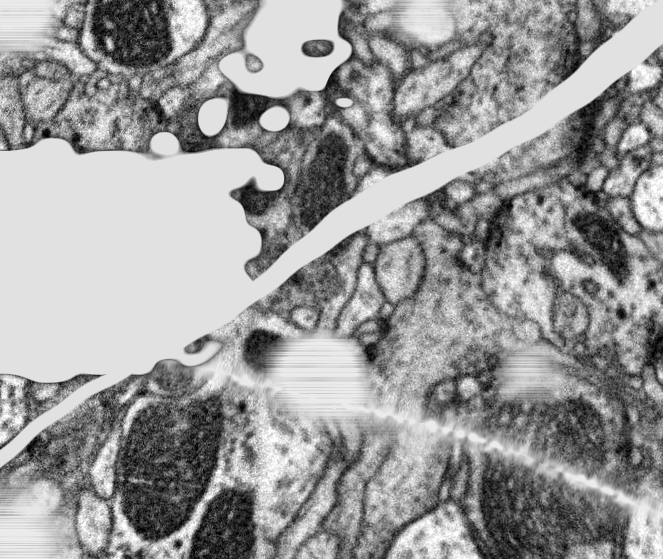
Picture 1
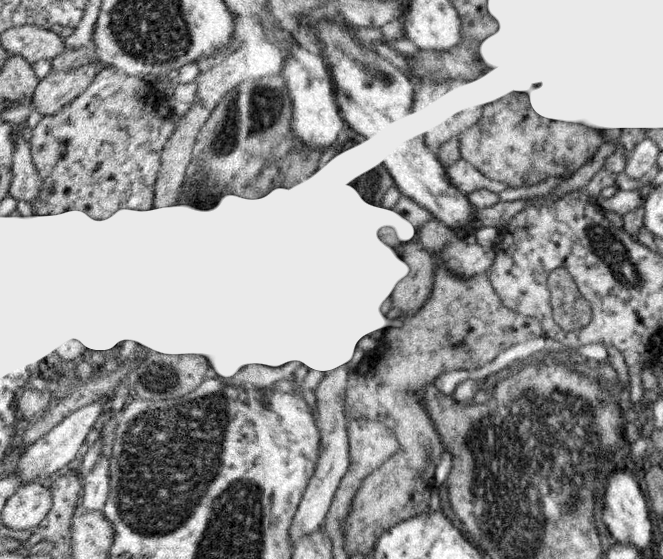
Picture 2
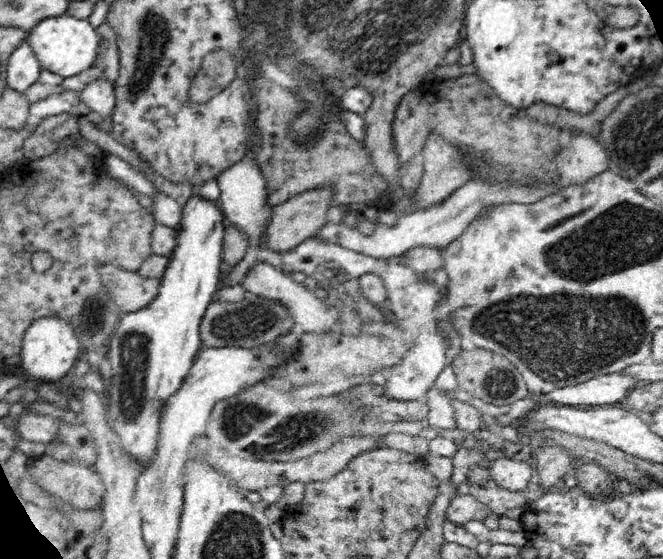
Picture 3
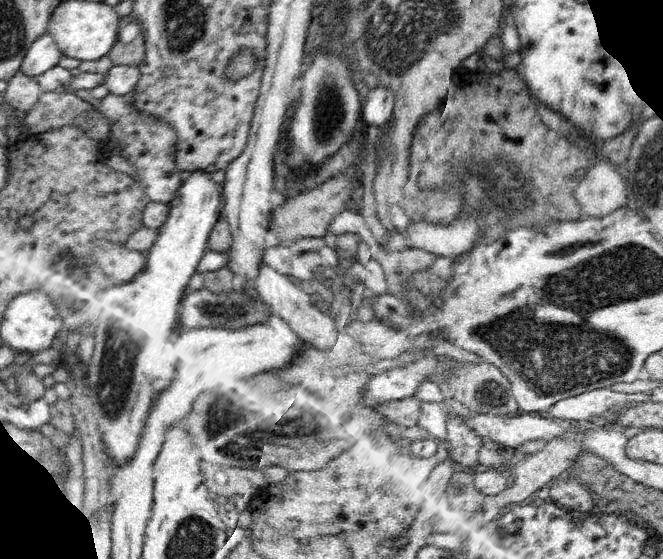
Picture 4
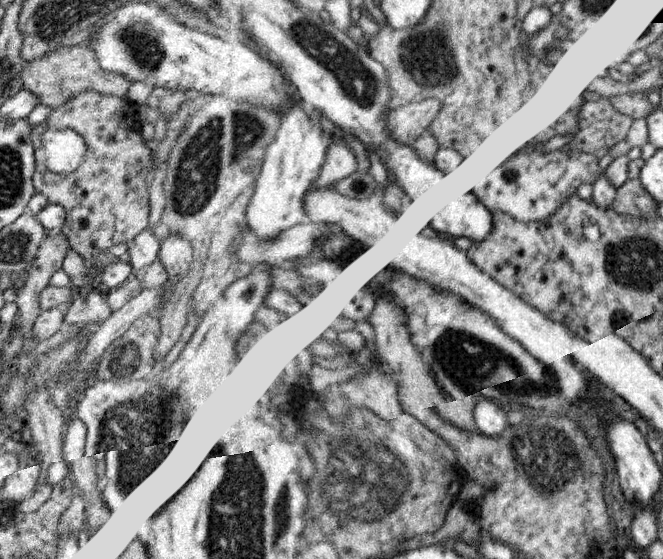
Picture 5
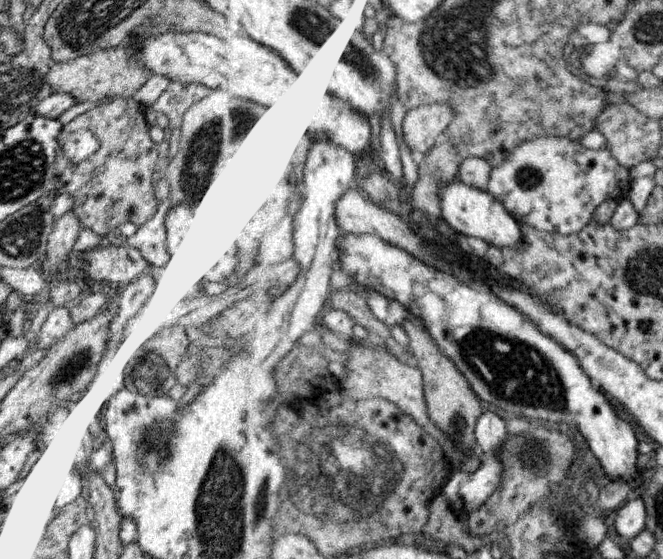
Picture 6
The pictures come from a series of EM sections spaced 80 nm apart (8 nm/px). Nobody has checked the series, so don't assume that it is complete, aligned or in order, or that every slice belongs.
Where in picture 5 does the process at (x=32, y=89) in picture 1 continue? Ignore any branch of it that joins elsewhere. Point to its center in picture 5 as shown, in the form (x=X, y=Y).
(x=54, y=77)

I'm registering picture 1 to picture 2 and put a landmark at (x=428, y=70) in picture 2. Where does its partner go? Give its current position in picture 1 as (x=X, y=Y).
(x=419, y=59)

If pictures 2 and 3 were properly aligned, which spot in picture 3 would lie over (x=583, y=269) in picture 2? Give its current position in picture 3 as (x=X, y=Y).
(x=176, y=84)

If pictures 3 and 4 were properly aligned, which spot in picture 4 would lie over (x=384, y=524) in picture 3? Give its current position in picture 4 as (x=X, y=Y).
(x=365, y=525)

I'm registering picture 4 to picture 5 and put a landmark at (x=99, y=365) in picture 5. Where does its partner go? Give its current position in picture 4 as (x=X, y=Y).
(x=510, y=416)

